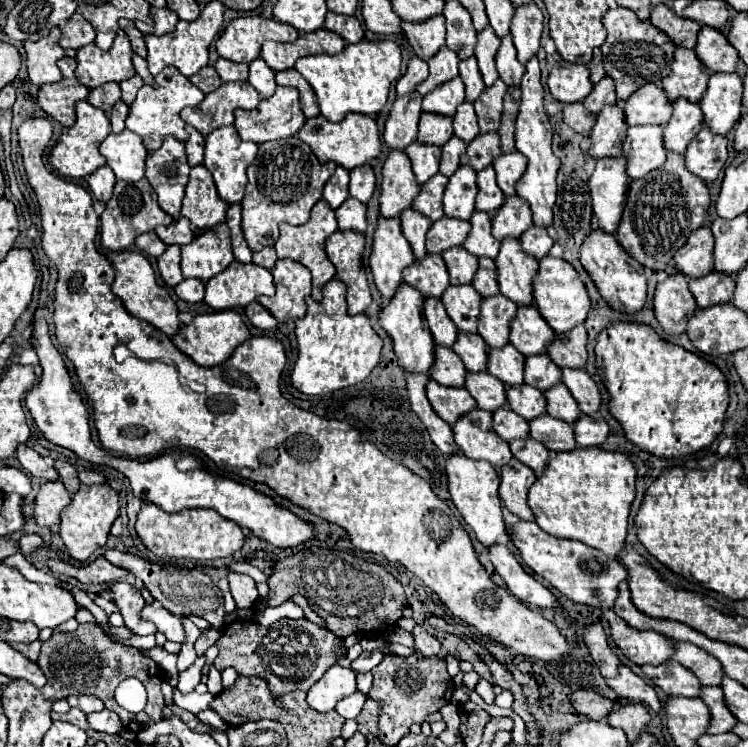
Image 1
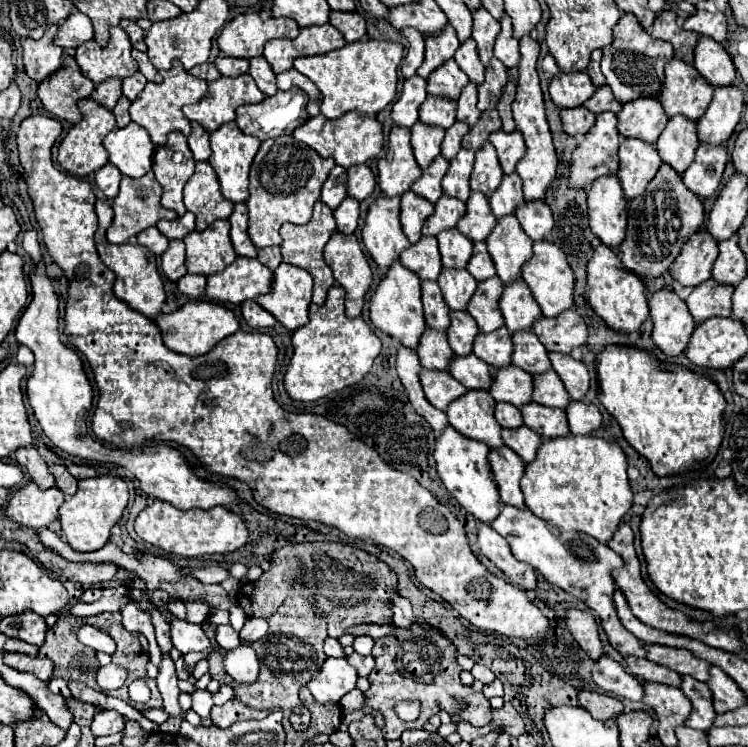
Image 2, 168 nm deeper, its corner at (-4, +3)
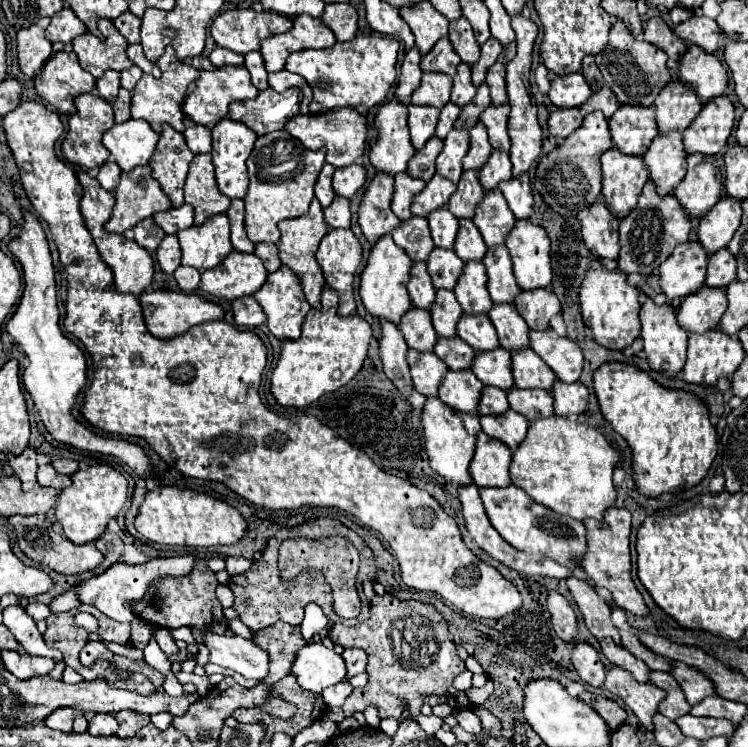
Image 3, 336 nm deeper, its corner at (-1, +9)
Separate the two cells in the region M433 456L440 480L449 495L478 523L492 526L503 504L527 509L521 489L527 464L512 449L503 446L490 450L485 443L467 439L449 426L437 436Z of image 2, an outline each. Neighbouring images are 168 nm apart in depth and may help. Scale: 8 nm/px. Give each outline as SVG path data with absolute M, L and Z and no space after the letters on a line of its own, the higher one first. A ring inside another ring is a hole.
M449 426L441 435L437 436L433 456L440 480L449 495L478 523L492 526L495 517L500 514L502 504L498 485L490 467L489 453L488 445L467 439L454 427Z
M505 446L491 449L489 461L500 492L501 504L527 509L521 489L521 479L527 464L512 449Z

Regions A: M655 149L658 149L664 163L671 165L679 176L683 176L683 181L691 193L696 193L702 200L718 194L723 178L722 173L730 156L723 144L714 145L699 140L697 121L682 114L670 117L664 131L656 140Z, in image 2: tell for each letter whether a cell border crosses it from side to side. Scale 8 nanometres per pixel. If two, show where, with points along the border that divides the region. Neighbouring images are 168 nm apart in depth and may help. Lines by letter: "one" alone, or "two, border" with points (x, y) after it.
A: two, border (700, 141), (695, 149), (693, 159), (682, 173), (683, 175)

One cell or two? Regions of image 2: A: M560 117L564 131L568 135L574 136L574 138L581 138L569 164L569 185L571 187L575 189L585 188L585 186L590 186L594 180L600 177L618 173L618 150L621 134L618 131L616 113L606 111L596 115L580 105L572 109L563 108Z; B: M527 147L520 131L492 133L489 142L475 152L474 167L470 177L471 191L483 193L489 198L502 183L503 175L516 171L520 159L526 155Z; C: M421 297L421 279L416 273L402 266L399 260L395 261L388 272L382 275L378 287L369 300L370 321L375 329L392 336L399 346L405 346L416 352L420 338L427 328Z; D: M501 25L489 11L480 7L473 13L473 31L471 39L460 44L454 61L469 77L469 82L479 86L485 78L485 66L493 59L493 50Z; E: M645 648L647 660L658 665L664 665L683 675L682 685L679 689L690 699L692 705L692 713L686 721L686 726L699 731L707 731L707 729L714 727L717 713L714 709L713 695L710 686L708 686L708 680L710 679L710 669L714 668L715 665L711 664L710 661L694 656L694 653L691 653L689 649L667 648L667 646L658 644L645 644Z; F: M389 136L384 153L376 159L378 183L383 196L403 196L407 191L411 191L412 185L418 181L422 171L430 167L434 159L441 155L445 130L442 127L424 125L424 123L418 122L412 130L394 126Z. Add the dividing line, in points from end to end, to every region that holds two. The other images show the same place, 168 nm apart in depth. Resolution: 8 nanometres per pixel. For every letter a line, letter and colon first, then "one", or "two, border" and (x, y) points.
A: two, border (596, 115), (593, 124), (580, 137)
B: two, border (489, 141), (495, 149), (499, 167), (505, 174)
C: one
D: two, border (471, 37), (476, 45), (477, 55), (485, 65)
E: two, border (683, 676), (693, 676), (707, 682)
F: two, border (411, 130), (411, 149), (415, 161), (422, 170)

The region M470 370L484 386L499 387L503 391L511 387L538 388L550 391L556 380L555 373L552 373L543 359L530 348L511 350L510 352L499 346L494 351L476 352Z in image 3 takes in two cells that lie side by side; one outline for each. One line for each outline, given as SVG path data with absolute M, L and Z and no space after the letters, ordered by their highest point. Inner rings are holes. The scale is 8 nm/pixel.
M501 346L494 351L476 352L470 370L484 386L499 387L503 391L514 387L511 354Z
M530 348L511 350L510 354L514 387L550 391L556 376L539 355Z

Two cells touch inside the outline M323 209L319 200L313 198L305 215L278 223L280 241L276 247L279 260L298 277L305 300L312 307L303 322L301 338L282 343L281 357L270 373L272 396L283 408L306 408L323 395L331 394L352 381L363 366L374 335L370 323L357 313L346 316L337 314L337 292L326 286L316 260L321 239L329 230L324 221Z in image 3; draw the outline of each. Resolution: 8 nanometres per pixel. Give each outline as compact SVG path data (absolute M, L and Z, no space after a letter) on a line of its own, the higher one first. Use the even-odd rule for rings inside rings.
M313 198L307 213L302 217L286 219L278 223L277 230L280 231L280 241L278 247L278 257L282 265L289 267L301 283L301 288L305 295L305 300L314 309L322 307L320 302L321 292L326 286L323 272L316 260L316 251L323 236L328 233L328 226L324 221L323 207L317 198Z
M324 286L320 302L322 307L307 312L301 338L282 343L281 357L270 373L272 396L283 408L306 408L323 395L347 385L358 376L367 356L374 335L370 323L357 313L339 316L338 295L331 287Z

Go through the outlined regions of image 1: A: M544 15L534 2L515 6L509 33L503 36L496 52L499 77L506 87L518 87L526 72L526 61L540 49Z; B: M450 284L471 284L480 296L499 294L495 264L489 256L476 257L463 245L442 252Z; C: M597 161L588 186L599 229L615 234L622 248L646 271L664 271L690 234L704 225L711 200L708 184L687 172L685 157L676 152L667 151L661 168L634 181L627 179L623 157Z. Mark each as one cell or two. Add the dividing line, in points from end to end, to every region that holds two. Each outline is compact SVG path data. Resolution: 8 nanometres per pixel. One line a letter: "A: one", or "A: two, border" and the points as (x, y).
A: two, border (509, 32), (516, 50), (517, 59), (524, 65)
B: two, border (478, 257), (477, 268), (473, 273), (471, 283)
C: two, border (630, 180), (622, 215), (615, 233)

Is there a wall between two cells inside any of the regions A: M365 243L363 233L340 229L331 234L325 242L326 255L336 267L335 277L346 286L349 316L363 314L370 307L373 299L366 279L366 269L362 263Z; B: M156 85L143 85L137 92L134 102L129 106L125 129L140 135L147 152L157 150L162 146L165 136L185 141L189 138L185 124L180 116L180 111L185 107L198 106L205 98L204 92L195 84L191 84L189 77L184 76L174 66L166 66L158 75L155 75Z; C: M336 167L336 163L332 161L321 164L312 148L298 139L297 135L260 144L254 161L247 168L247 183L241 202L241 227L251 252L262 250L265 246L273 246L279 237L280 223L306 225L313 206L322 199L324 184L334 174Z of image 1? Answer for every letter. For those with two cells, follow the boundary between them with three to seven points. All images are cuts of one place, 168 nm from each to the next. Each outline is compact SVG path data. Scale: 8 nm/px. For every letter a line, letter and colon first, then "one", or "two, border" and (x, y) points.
A: one
B: one
C: one

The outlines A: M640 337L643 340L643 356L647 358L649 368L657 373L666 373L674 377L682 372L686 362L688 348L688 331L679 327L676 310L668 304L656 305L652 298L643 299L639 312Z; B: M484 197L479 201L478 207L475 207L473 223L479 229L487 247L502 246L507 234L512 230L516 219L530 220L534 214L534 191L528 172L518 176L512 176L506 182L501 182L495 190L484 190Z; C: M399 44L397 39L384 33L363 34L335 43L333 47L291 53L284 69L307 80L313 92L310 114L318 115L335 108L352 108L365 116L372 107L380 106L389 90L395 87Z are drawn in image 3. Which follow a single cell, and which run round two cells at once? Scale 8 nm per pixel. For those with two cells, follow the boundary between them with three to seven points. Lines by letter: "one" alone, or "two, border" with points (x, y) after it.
A: one
B: two, border (499, 188), (508, 208), (516, 218)
C: one

